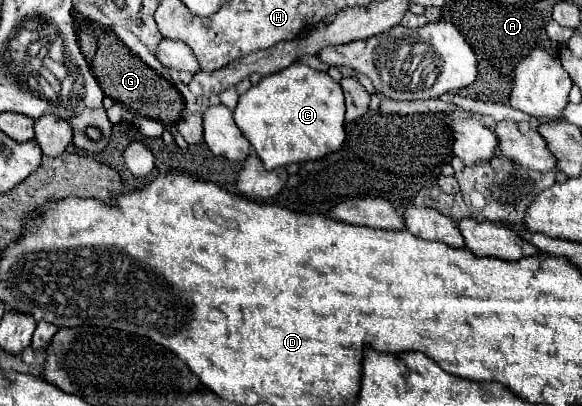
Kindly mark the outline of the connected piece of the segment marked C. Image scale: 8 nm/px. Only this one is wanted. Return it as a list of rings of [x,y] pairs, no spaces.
[[[292,64],[276,74],[264,76],[260,84],[252,86],[246,94],[240,96],[238,106],[234,110],[234,120],[240,128],[240,132],[248,138],[248,142],[254,146],[256,154],[260,156],[264,168],[274,170],[280,166],[286,166],[290,162],[306,162],[306,160],[318,160],[326,154],[332,154],[342,148],[346,132],[344,132],[344,92],[338,82],[334,82],[328,72],[314,70],[306,64]]]

